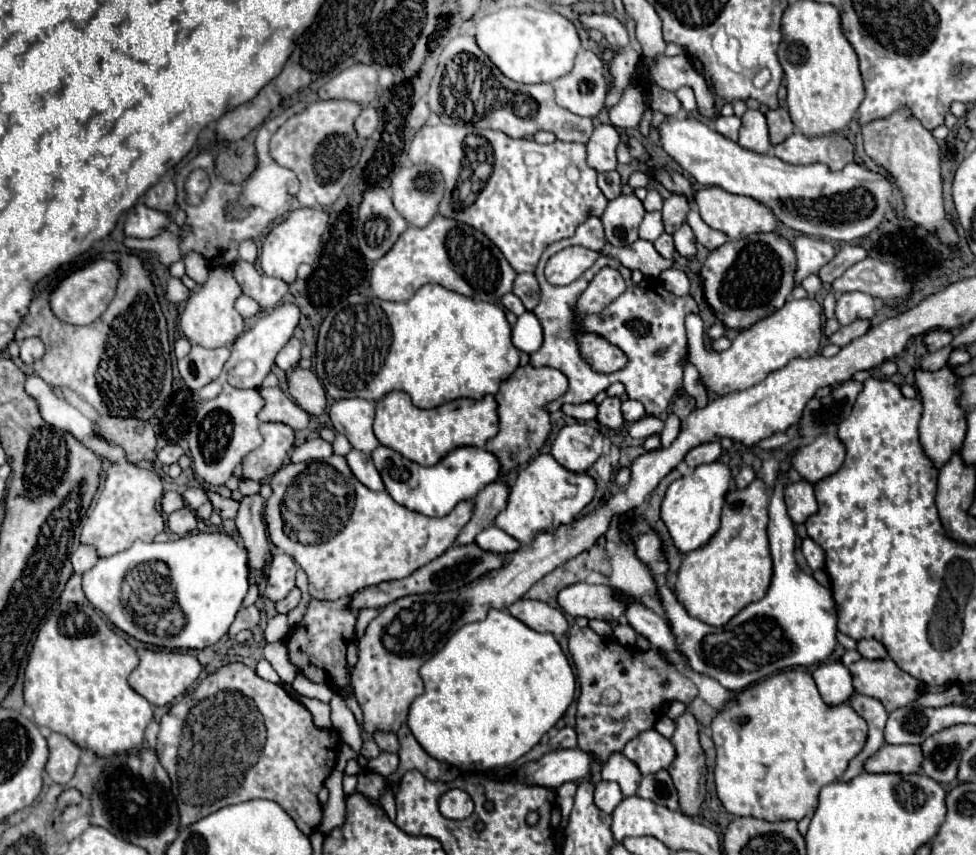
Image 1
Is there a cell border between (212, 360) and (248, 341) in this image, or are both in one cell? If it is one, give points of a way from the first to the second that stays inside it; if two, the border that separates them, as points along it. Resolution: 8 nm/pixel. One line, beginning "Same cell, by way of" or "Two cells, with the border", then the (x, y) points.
Two cells, with the border (196, 393), (203, 386), (206, 386), (222, 374), (223, 366), (230, 356), (230, 347)

